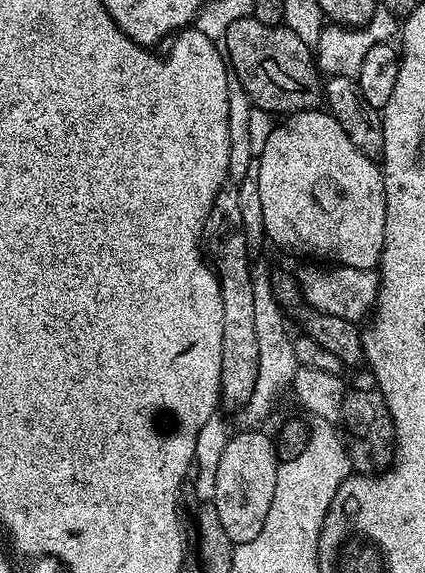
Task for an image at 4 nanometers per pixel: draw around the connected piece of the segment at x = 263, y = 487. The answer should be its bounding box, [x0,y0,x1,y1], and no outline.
[212,431,280,545]

